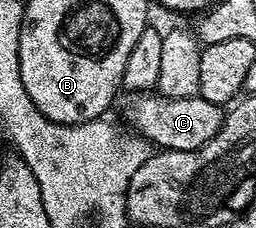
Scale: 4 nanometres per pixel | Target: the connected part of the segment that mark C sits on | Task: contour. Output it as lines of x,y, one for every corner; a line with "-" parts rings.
140,96
137,102
128,106
128,122
149,143
157,142
157,147
166,150
197,150
206,144
220,131
224,122
225,111
215,106
210,100
195,98
166,98
155,96

